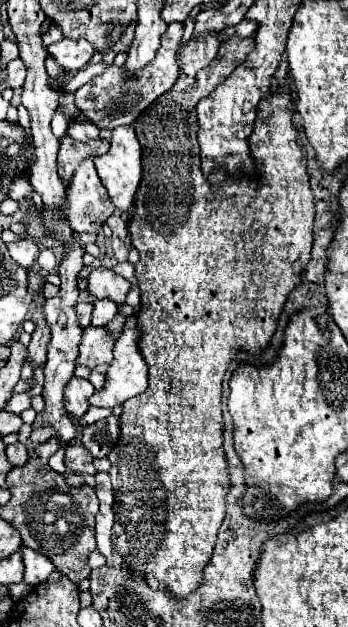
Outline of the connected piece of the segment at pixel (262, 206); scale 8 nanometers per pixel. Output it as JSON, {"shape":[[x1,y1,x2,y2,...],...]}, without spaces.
{"shape":[[230,38,220,46,216,60,196,74,196,90,168,90,134,122,136,136,144,146,144,180,140,182,140,196,136,196,136,214,130,220,130,234,132,244,140,252,140,262,136,264,136,280,142,290,138,320,144,332,140,350,148,364,148,390,122,404,120,444,108,454,114,488,112,546,120,552,130,572,142,578,154,578,174,600,186,600,200,588,226,512,224,498,230,488,230,478,222,450,222,378,234,354,260,354,268,348,276,320,290,292,300,286,314,240,314,198,306,174,306,150,292,126,288,110,294,102,290,88,278,88,260,102,256,128,248,140,256,168,260,170,258,178,232,182,224,180,224,172,214,172,212,178,204,178,200,172,196,112,192,112,192,108,200,98,222,84,222,80,246,60,252,48,252,38]]}

